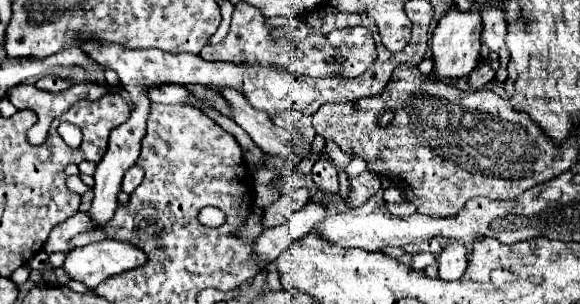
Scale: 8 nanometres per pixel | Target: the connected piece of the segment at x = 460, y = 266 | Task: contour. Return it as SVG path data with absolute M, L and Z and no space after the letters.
M456 240L446 242L442 252L436 256L438 276L442 280L458 280L466 270L466 248L464 244L456 244Z

